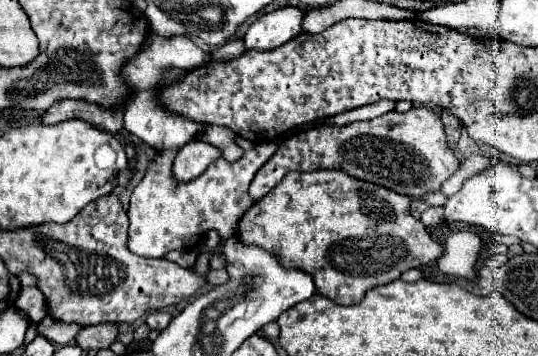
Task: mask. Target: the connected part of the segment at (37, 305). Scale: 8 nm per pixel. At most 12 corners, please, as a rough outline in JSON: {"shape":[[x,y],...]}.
{"shape":[[22,287],[16,307],[32,321],[48,313],[40,289]]}

